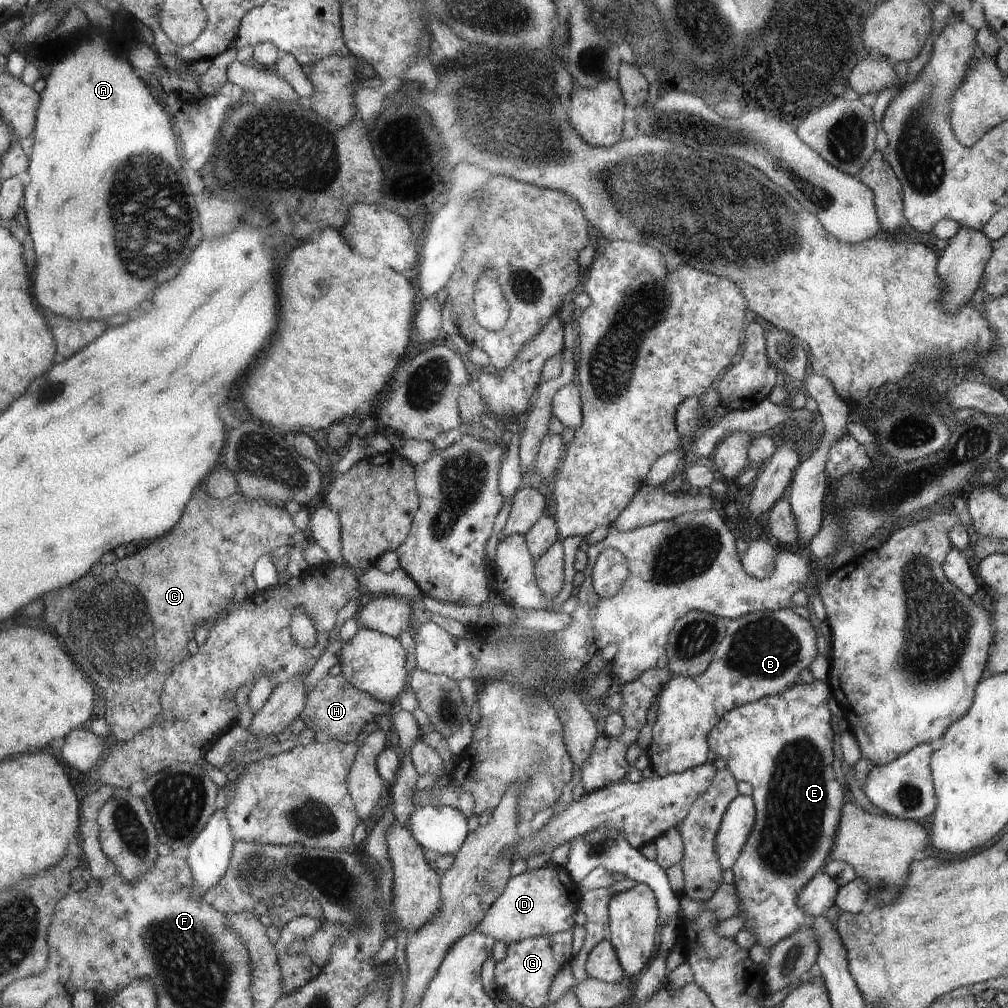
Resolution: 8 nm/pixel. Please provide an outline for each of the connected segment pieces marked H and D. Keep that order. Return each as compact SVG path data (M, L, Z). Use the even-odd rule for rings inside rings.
M327 674L309 693L301 719L307 728L317 732L317 739L322 743L337 740L337 742L356 744L363 726L367 723L375 723L374 718L377 715L389 717L392 707L392 704L381 702L371 694L355 688L342 674L336 676Z
M545 865L527 870L519 876L510 876L505 892L499 897L487 914L480 917L477 932L501 940L507 946L528 938L553 936L570 931L575 926L575 912L579 912L582 890L571 874L563 867Z

